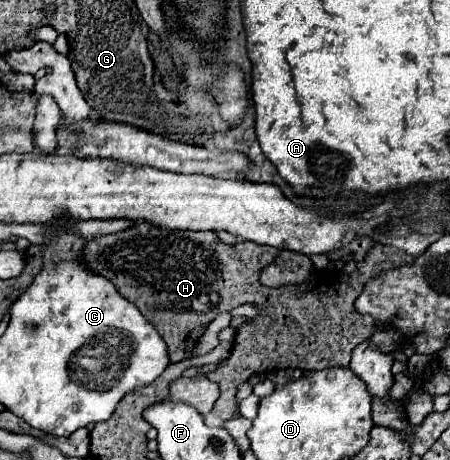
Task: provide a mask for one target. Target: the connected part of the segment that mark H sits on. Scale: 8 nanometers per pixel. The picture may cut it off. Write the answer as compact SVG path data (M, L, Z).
M138 223L122 233L114 235L102 235L86 243L84 247L84 259L86 265L98 275L104 275L110 279L122 297L126 297L130 303L134 303L140 313L156 327L160 337L166 341L170 363L178 363L182 359L192 359L196 355L198 341L202 339L206 327L214 321L214 317L222 311L230 311L238 305L252 303L260 309L260 315L252 317L252 321L238 327L238 335L234 337L234 345L230 355L218 363L216 371L208 373L210 381L216 381L220 385L220 397L212 409L212 413L220 419L232 419L238 409L238 401L234 399L236 389L240 383L248 381L252 375L262 375L276 369L322 369L322 367L348 367L350 363L350 351L360 343L374 335L374 319L370 315L362 315L356 311L354 301L362 293L368 279L377 277L382 271L412 265L414 257L406 255L404 251L377 243L365 256L358 269L342 277L336 271L330 271L330 279L324 277L320 271L312 275L310 281L294 283L294 285L282 285L282 287L264 287L260 283L260 271L266 265L272 265L274 259L280 255L280 251L272 247L262 247L256 243L250 243L250 247L236 247L222 243L214 231L180 231L180 229L162 229L152 223Z

